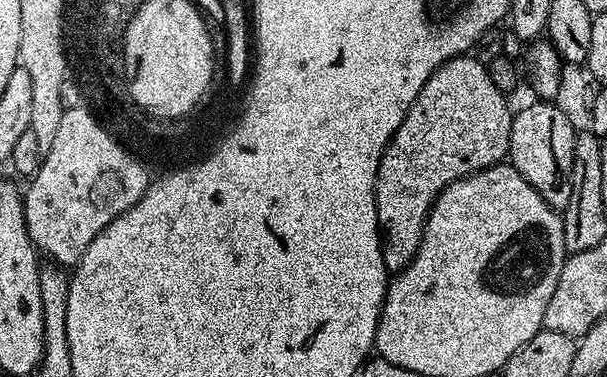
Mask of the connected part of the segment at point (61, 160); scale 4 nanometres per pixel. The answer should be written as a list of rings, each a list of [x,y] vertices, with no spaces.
[[[67,108],[56,130],[56,139],[42,158],[42,166],[29,178],[30,186],[24,189],[31,245],[39,254],[47,253],[55,266],[77,265],[92,239],[112,219],[131,209],[150,186],[151,174],[146,174],[141,164],[89,108]]]

